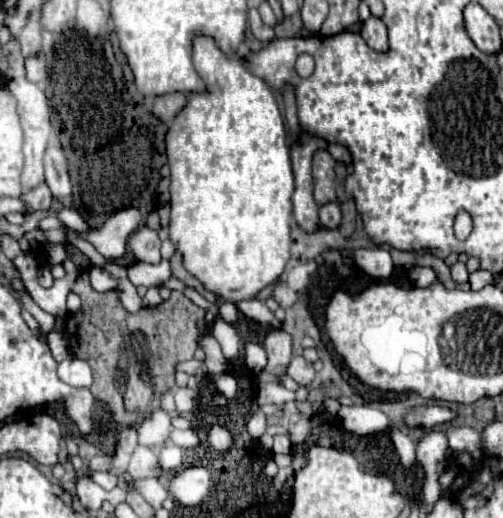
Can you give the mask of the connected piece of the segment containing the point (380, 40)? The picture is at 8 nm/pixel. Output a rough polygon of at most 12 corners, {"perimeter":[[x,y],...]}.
{"perimeter":[[378,17],[360,35],[374,51],[388,51],[388,29]]}

